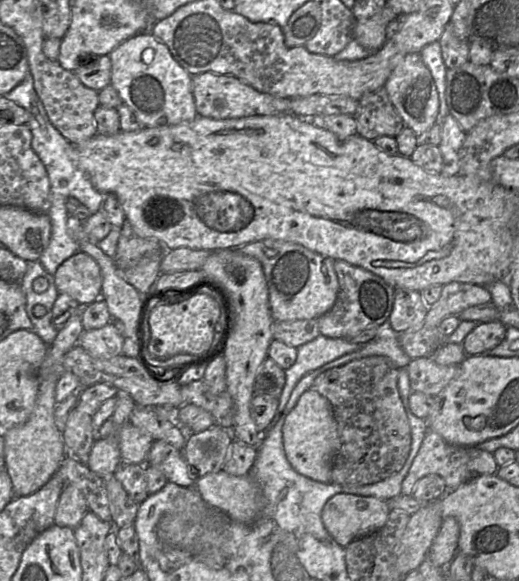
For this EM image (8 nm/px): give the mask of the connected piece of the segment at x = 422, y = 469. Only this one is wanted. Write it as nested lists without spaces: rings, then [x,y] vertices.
[[[428,429],[420,449],[401,485],[401,494],[412,495],[416,483],[429,474],[441,476],[447,490],[454,490],[463,483],[481,476],[496,474],[499,465],[492,453],[475,446],[456,446],[445,441],[438,433]]]

